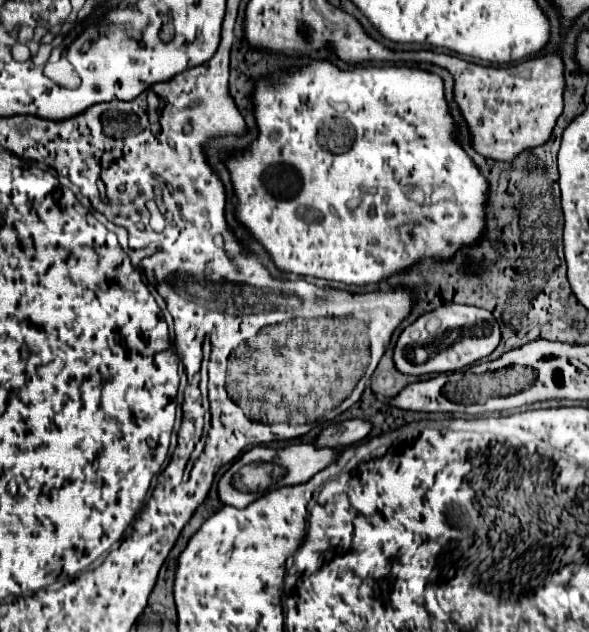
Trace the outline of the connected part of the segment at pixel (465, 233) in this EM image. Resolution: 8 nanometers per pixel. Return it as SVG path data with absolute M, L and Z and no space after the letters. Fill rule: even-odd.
M327 60L311 62L303 66L301 70L281 72L273 74L271 78L263 78L255 86L253 94L255 102L255 118L259 124L259 140L251 144L251 148L243 154L235 154L231 160L227 160L227 168L231 172L231 180L237 194L237 218L251 230L251 234L261 240L267 248L267 252L273 256L277 268L299 274L299 276L311 276L311 278L325 278L333 282L343 284L369 284L379 282L387 278L393 272L399 272L401 268L411 266L419 258L451 258L457 248L463 244L475 244L483 230L483 204L485 204L485 192L487 192L487 180L479 174L477 166L471 162L471 158L461 150L461 146L455 142L453 134L453 118L449 116L445 98L443 98L443 80L435 74L413 70L413 68L399 68L399 66L383 66L383 68L353 68L353 70L337 70ZM405 178L421 178L419 188L425 192L429 186L451 186L455 192L453 200L445 200L445 204L423 204L413 198L411 190L405 190L405 186L413 186L411 182L405 182Z

